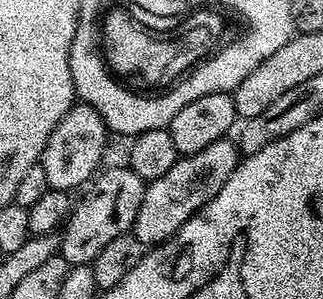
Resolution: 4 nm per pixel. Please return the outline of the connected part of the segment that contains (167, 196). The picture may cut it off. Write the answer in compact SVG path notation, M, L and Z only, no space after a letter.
M230 137L217 140L196 154L180 156L165 176L157 176L157 180L147 183L147 191L141 200L141 208L137 208L137 220L133 227L137 240L141 240L145 248L168 242L206 202L213 200L213 196L225 188L225 180L233 176L240 161L241 151Z

